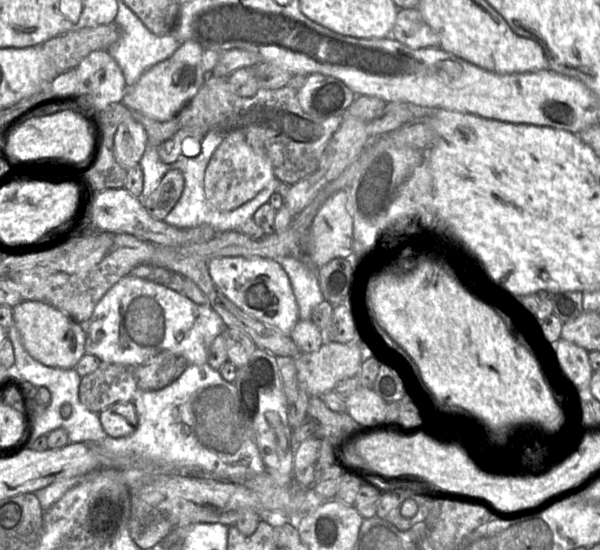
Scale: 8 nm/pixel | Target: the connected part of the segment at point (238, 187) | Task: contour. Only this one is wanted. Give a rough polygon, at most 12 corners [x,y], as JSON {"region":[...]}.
{"region":[[223,142],[205,171],[205,198],[231,211],[274,178],[266,154]]}

